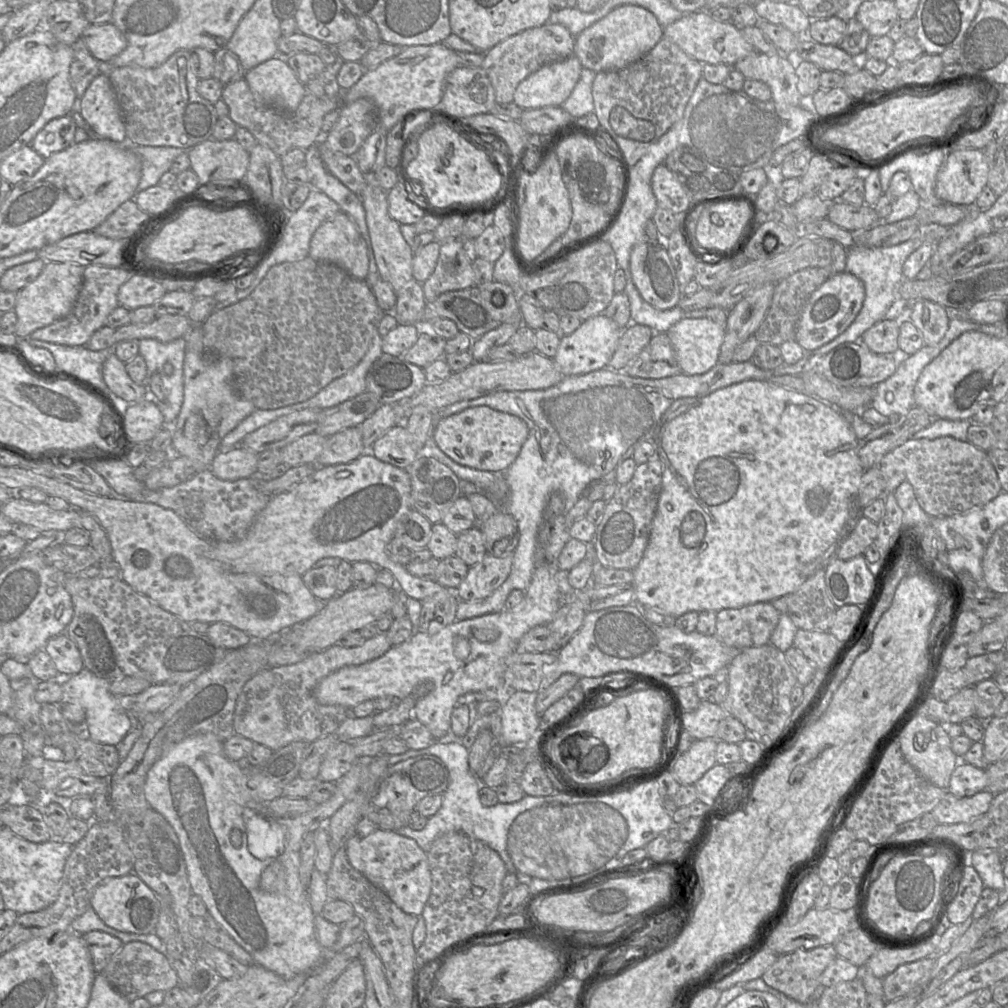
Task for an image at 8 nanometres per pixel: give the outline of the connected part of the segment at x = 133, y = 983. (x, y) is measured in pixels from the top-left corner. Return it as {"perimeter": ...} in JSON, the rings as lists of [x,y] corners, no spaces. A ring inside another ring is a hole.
{"perimeter":[[[141,941],[123,943],[101,973],[111,986],[129,1001],[144,997],[153,991],[166,992],[179,985],[177,973],[169,963],[168,957]]]}

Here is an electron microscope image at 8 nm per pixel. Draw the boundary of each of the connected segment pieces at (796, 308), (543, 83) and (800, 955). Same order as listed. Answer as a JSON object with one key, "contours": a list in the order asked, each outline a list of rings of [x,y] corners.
{"contours":[[[[808,267],[795,272],[777,282],[769,310],[754,336],[759,343],[770,343],[780,346],[782,343],[795,340],[798,321],[810,295],[821,286],[832,274],[831,268]]],[[[575,55],[545,64],[518,84],[513,102],[524,110],[561,106],[577,84],[582,68]]],[[[833,945],[797,949],[780,955],[761,978],[773,989],[805,1004],[814,1000],[820,976],[835,958],[837,953]]]]}

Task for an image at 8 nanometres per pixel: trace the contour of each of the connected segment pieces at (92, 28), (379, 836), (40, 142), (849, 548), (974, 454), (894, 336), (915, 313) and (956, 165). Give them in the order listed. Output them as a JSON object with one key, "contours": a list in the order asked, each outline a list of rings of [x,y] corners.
{"contours":[[[[111,22],[90,24],[81,35],[93,57],[108,62],[127,46],[122,32]]],[[[377,828],[367,836],[354,834],[345,843],[349,863],[382,890],[402,911],[420,916],[431,892],[431,873],[425,853],[415,840],[393,830]]],[[[71,114],[50,120],[35,136],[31,146],[44,159],[74,144],[77,125]]],[[[864,516],[860,517],[854,530],[839,547],[836,557],[841,560],[849,560],[862,555],[875,542],[877,534],[877,524]]],[[[951,436],[910,438],[885,454],[875,466],[878,466],[885,480],[884,495],[894,492],[902,482],[907,481],[912,485],[921,508],[931,516],[966,513],[985,505],[1002,491],[986,451],[968,440],[960,441]]],[[[882,319],[866,330],[860,341],[876,354],[894,353],[899,349],[899,323],[895,319]]],[[[918,299],[911,303],[911,322],[922,333],[924,345],[936,345],[949,327],[950,311],[942,305]]],[[[979,149],[948,151],[936,177],[935,194],[943,202],[962,207],[975,207],[975,201],[988,181],[988,164]]]]}

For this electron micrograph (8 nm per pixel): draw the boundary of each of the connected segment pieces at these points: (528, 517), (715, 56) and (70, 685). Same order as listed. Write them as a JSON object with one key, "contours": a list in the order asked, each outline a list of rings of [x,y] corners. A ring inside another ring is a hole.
{"contours":[[[[837,339],[821,347],[805,351],[804,356],[795,364],[783,365],[774,370],[764,370],[752,361],[717,363],[704,374],[686,375],[680,373],[660,379],[631,377],[624,372],[610,368],[593,371],[583,375],[564,377],[556,385],[542,390],[499,391],[472,400],[463,400],[443,407],[433,413],[430,436],[424,446],[424,453],[449,467],[460,479],[462,496],[483,492],[489,482],[500,481],[502,472],[477,470],[463,466],[436,445],[432,431],[438,422],[467,408],[488,406],[494,410],[515,415],[528,426],[528,438],[521,447],[515,461],[504,472],[509,486],[509,495],[501,509],[512,515],[517,522],[519,541],[513,552],[511,571],[507,579],[491,595],[470,601],[459,601],[456,620],[474,618],[504,609],[505,601],[511,591],[525,591],[532,579],[538,563],[558,569],[558,557],[569,541],[569,529],[566,514],[580,498],[588,483],[596,479],[606,483],[615,481],[618,467],[643,442],[653,442],[660,420],[670,406],[678,399],[704,397],[716,390],[746,380],[767,380],[773,375],[799,376],[811,370],[836,347]],[[560,491],[565,499],[564,512],[551,522],[550,536],[545,548],[539,544],[539,529],[543,522],[543,512],[549,496]]],[[[710,12],[685,13],[677,21],[663,27],[663,36],[677,44],[687,55],[702,64],[734,66],[738,61],[754,54],[754,46],[732,22],[720,22]]],[[[83,668],[78,674],[62,682],[64,697],[77,701],[85,709],[87,735],[78,736],[80,739],[91,739],[94,742],[115,745],[120,762],[129,754],[135,741],[141,734],[141,726],[136,724],[126,711],[126,701],[109,691],[111,682],[97,677],[88,669]]]]}

